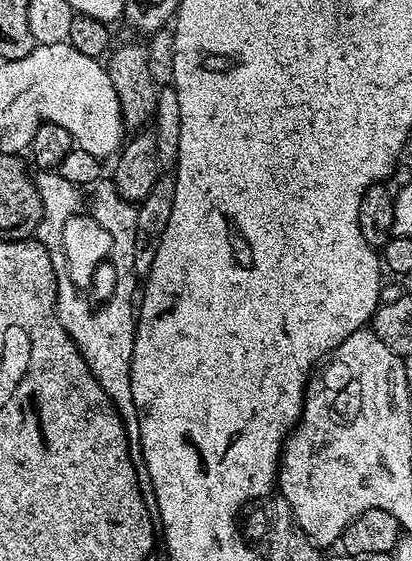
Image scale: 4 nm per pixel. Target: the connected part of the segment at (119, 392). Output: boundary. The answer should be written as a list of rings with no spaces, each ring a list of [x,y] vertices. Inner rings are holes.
[[[48,243],[45,247],[49,251],[51,269],[55,271],[57,278],[57,316],[67,329],[67,333],[75,341],[75,345],[81,350],[81,356],[87,361],[95,381],[99,381],[101,388],[107,393],[107,397],[117,407],[117,412],[121,414],[121,419],[125,423],[125,434],[133,437],[137,434],[137,407],[131,397],[131,357],[133,356],[133,346],[135,345],[135,333],[137,332],[137,317],[135,311],[104,311],[98,306],[93,311],[85,311],[85,306],[90,303],[82,292],[75,286],[68,275],[68,265],[64,257],[64,249],[61,243]]]

